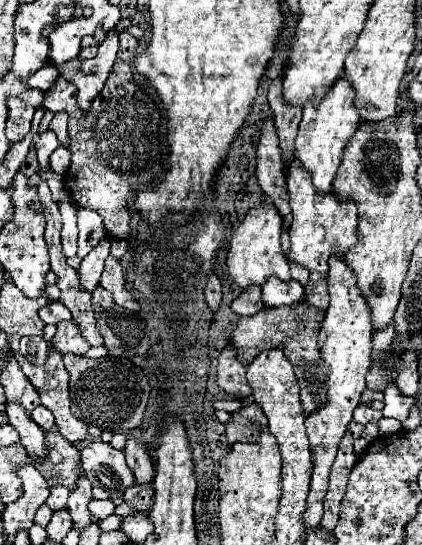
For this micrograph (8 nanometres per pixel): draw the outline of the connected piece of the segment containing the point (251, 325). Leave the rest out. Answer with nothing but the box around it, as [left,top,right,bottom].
[229,303,329,415]

